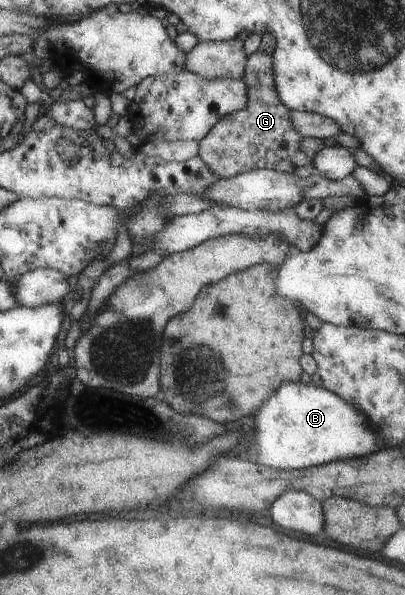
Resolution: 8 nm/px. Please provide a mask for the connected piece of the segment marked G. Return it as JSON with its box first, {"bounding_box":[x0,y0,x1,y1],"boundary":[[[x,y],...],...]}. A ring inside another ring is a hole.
{"bounding_box":[198,50,314,179],"boundary":[[[259,50],[251,53],[241,79],[247,90],[246,108],[224,116],[198,142],[198,157],[218,179],[229,179],[259,168],[299,178],[310,176],[314,172],[314,159],[303,153],[301,149],[303,136],[294,129],[287,107],[278,99],[270,55]]]}

